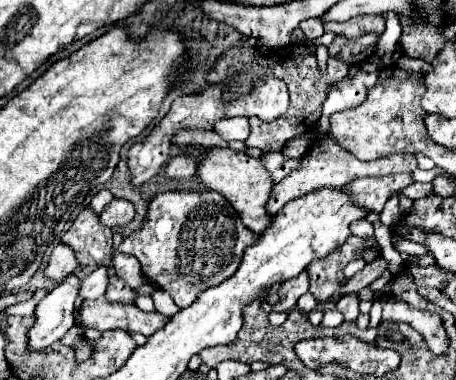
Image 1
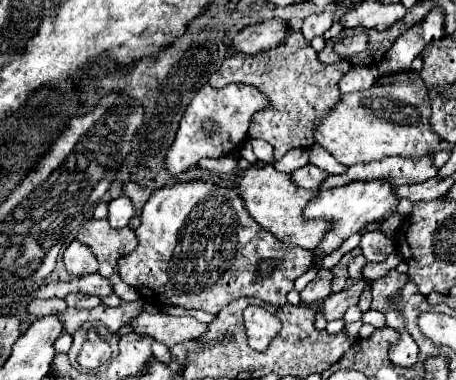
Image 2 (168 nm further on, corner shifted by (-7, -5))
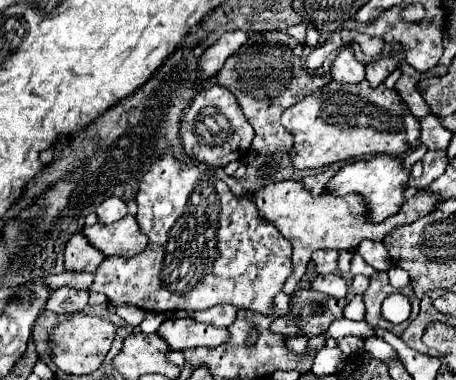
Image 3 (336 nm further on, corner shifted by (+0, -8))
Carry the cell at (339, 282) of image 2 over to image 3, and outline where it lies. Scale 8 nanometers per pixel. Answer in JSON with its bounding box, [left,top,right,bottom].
[311,249,340,274]

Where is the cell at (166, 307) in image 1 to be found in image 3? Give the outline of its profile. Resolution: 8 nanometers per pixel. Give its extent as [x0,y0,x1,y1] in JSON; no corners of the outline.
[195,304,239,326]

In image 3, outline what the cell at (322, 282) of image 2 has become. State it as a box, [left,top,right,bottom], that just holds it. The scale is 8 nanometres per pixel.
[311,274,347,298]

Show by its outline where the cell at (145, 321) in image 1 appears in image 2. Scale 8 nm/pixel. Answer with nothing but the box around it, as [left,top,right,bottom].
[126,311,208,345]

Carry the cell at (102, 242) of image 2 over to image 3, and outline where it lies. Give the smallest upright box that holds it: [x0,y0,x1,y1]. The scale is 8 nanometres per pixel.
[83,214,147,256]

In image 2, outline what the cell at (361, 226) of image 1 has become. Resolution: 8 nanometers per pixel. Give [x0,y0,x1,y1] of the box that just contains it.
[360,229,394,261]

